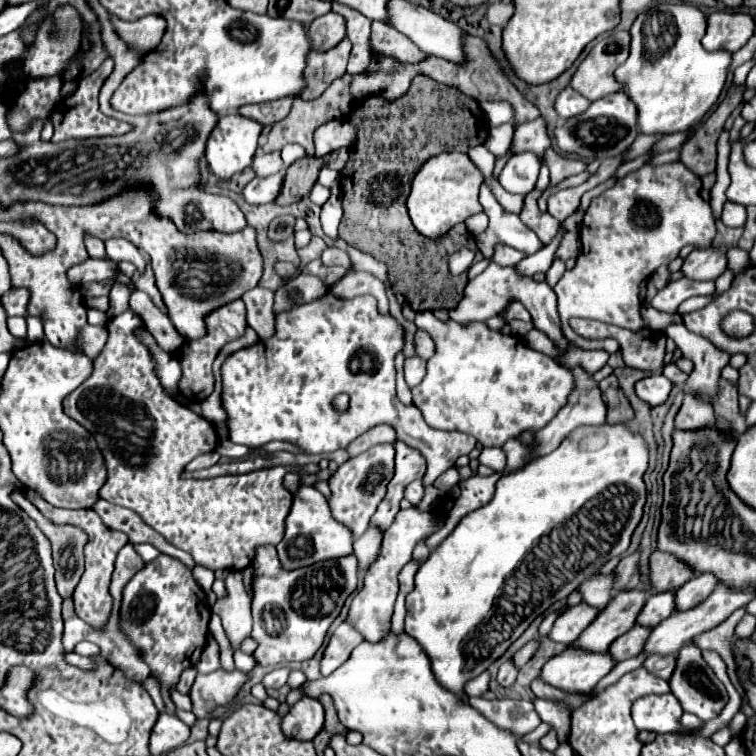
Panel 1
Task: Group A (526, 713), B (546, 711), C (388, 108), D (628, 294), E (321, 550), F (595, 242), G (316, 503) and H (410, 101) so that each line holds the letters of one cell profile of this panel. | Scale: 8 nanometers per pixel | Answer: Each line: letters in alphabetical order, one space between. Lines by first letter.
A
B
C H
D F
E G

